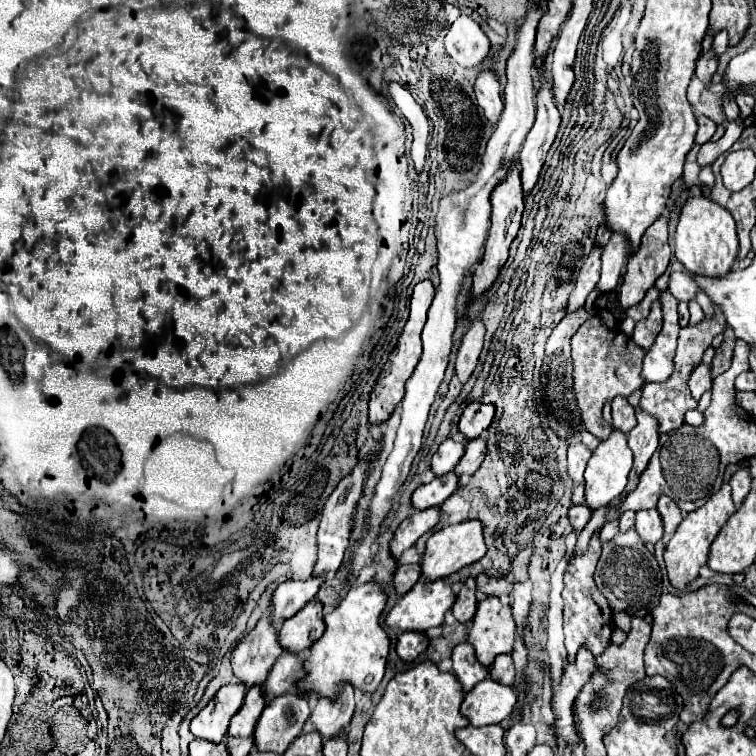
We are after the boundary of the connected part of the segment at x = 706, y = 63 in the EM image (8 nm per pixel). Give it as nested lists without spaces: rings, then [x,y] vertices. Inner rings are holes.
[[[711,47],[709,51],[705,51],[705,53],[697,59],[697,69],[695,69],[695,73],[697,73],[697,77],[699,77],[703,83],[709,83],[711,75],[715,73],[715,69],[717,69],[717,55],[715,55],[715,51],[713,51],[713,47]]]

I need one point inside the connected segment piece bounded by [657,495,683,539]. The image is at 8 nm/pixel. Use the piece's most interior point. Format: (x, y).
(671, 514)

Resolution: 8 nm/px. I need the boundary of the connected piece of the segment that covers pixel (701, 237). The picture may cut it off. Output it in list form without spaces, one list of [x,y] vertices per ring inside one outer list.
[[[703,195],[689,197],[685,201],[673,241],[675,241],[675,257],[683,263],[683,267],[691,275],[703,275],[703,277],[727,275],[735,263],[739,247],[733,215],[725,207],[711,203],[711,199]]]

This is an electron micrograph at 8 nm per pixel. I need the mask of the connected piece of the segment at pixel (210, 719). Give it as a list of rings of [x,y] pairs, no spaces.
[[[241,683],[225,685],[217,691],[217,695],[201,709],[191,721],[191,733],[199,739],[207,739],[211,743],[223,741],[231,717],[241,709],[245,699],[245,689]]]

